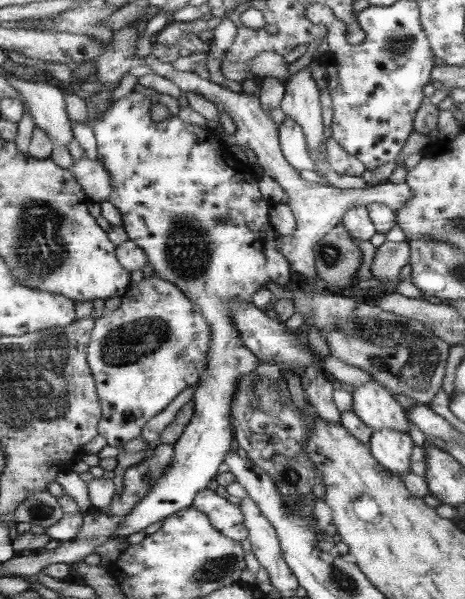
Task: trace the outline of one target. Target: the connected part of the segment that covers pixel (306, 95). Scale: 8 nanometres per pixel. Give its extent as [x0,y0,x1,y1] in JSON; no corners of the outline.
[280,67,329,176]

